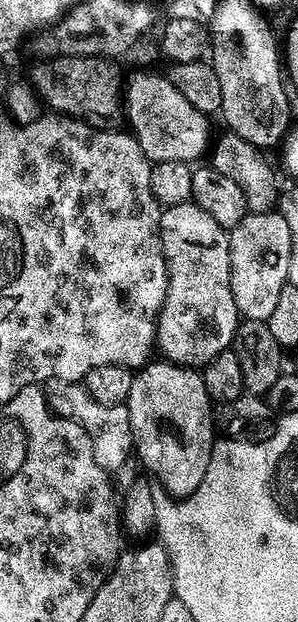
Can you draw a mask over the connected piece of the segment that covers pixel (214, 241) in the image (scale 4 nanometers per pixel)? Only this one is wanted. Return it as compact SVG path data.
M194 200L173 204L160 213L159 239L167 261L167 296L159 314L157 350L166 361L201 368L234 343L241 321L229 284L231 240L228 231Z

